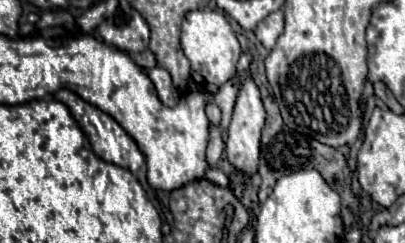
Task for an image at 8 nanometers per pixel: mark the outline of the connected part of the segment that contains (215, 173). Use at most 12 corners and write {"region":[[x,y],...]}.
{"region":[[208,168],[204,178],[228,187],[229,178],[218,168]]}

